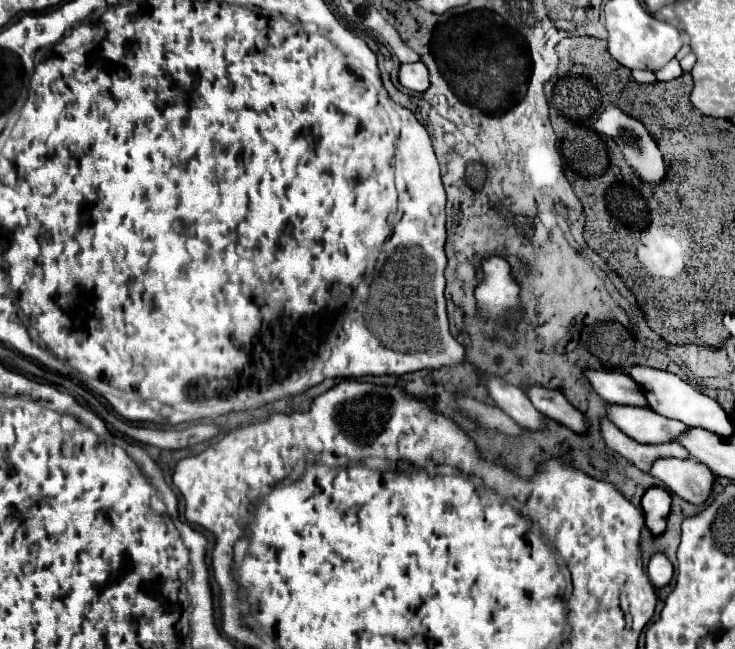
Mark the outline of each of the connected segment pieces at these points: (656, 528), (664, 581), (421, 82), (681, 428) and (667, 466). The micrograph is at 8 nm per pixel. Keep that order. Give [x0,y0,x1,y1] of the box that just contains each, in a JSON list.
[[642,487,670,535],[648,553,672,589],[400,61,430,93],[608,405,688,445],[650,459,716,505]]

